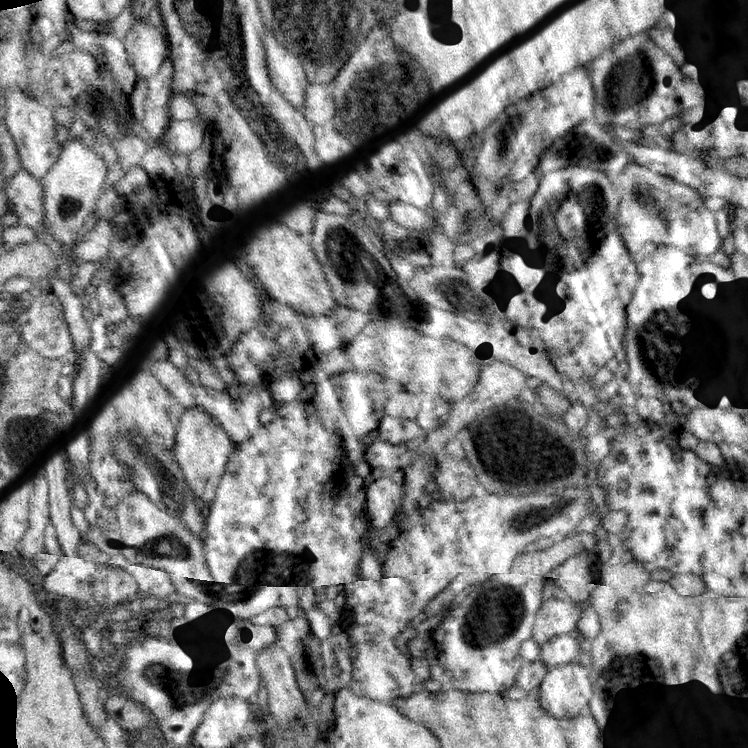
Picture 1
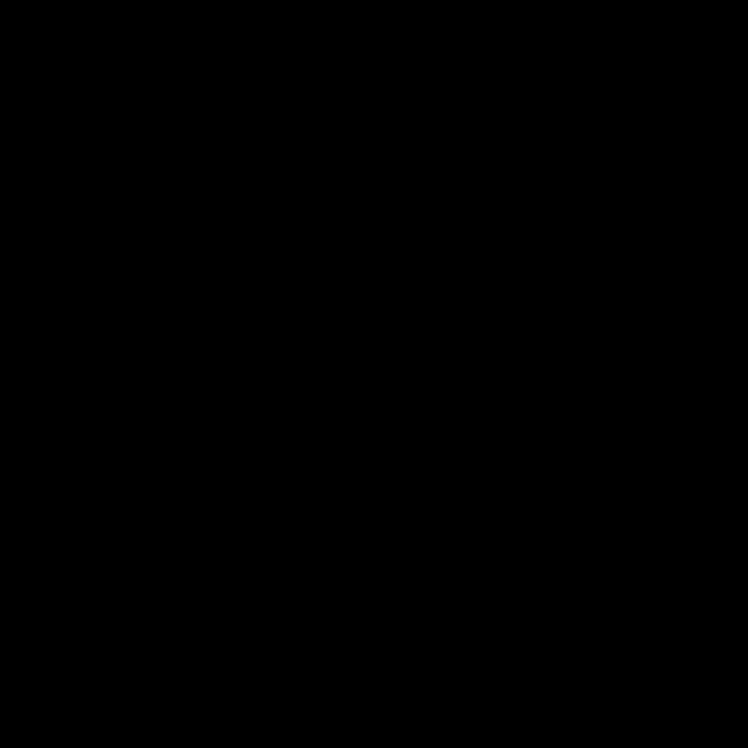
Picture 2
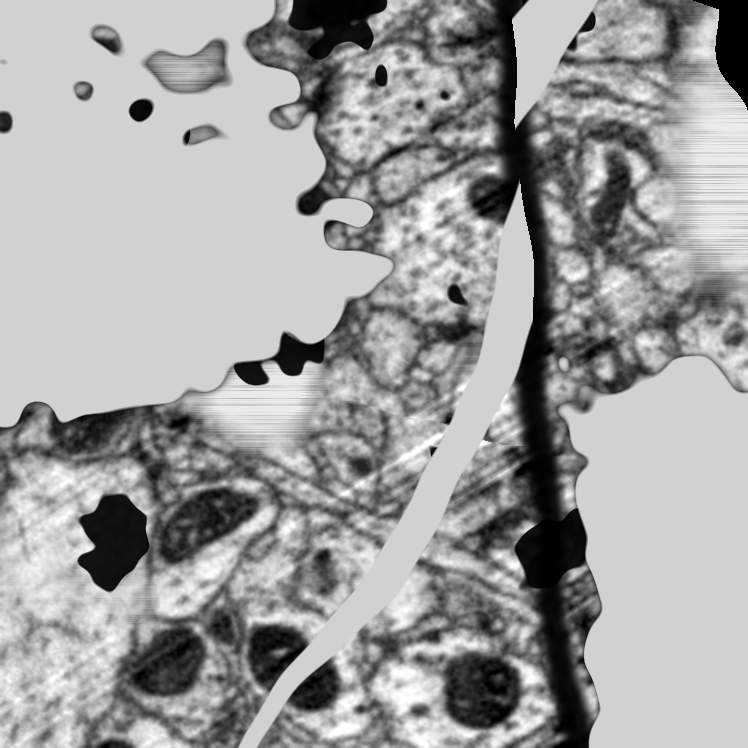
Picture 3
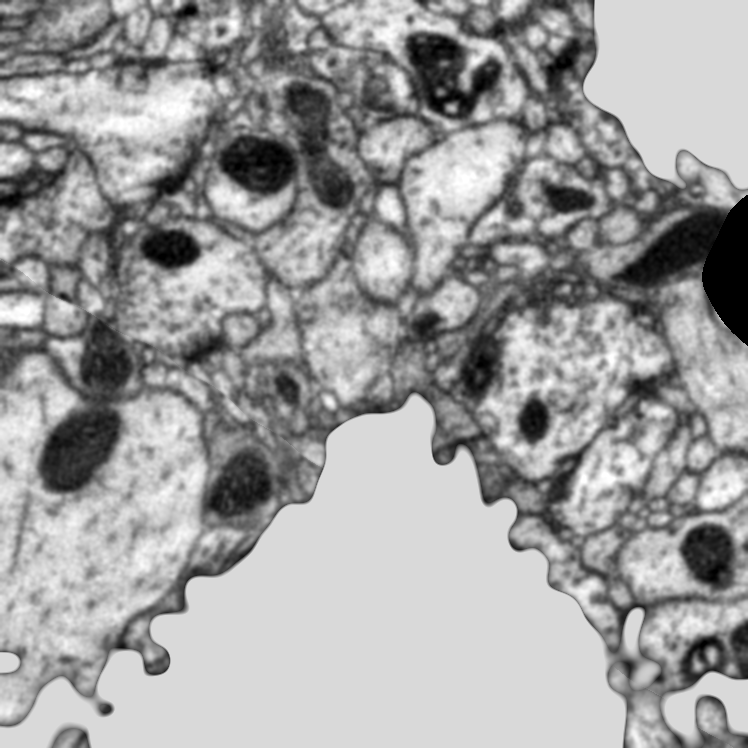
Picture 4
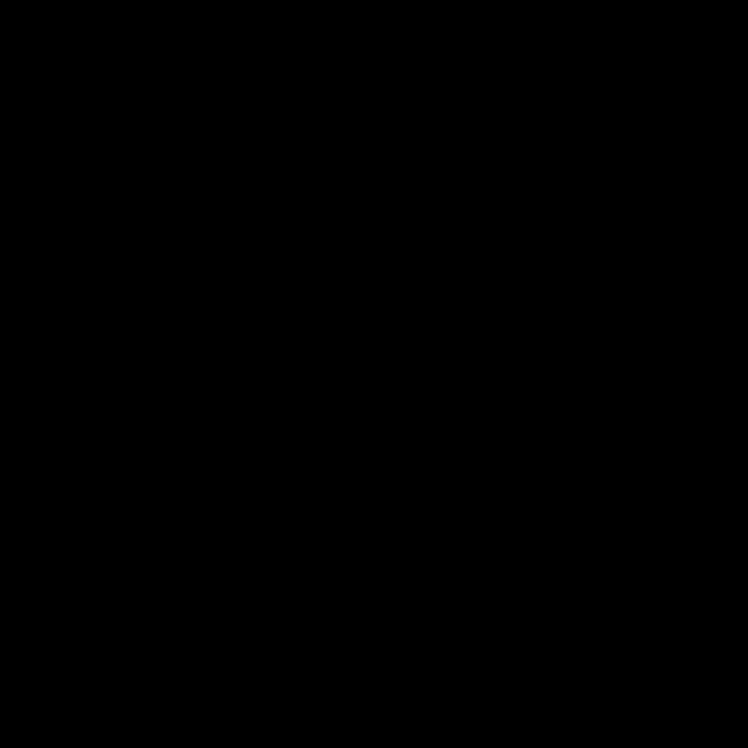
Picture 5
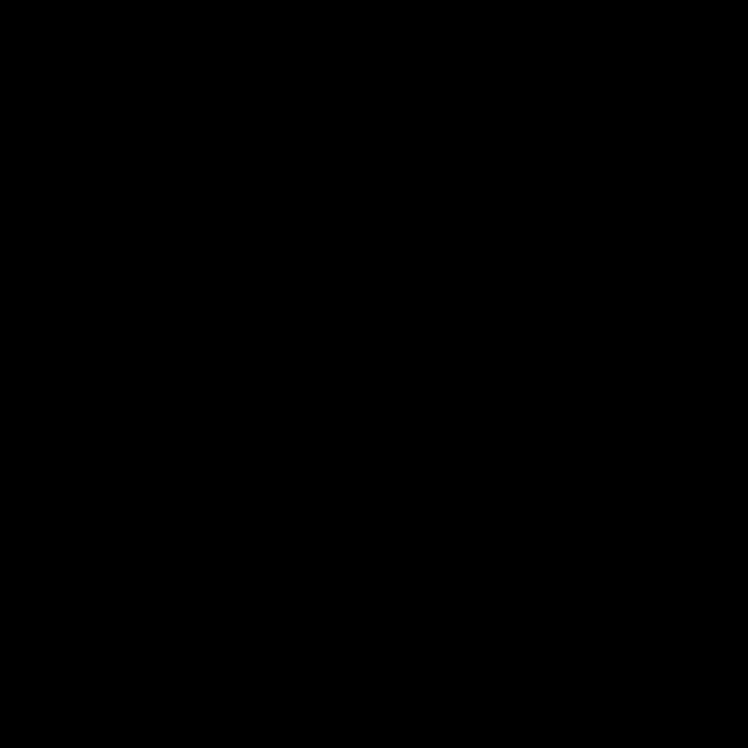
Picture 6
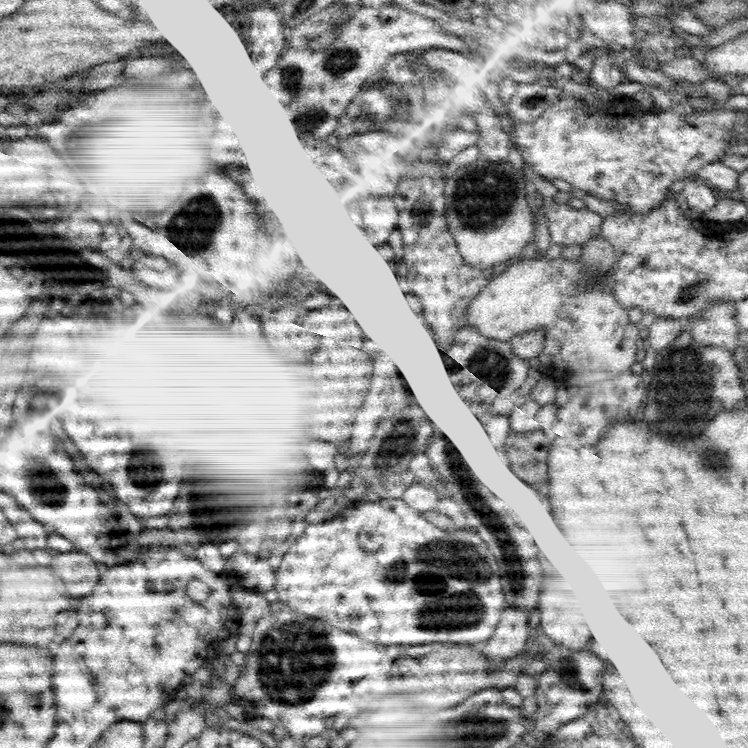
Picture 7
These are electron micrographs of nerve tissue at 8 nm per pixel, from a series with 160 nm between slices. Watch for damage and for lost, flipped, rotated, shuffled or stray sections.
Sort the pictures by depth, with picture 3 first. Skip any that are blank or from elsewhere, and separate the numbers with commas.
3, 1, 7, 4

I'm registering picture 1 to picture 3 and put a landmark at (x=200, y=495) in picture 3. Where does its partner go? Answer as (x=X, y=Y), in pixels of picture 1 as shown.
(x=471, y=148)

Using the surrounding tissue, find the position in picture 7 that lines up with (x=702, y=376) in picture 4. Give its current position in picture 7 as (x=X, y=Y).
(x=2, y=380)

